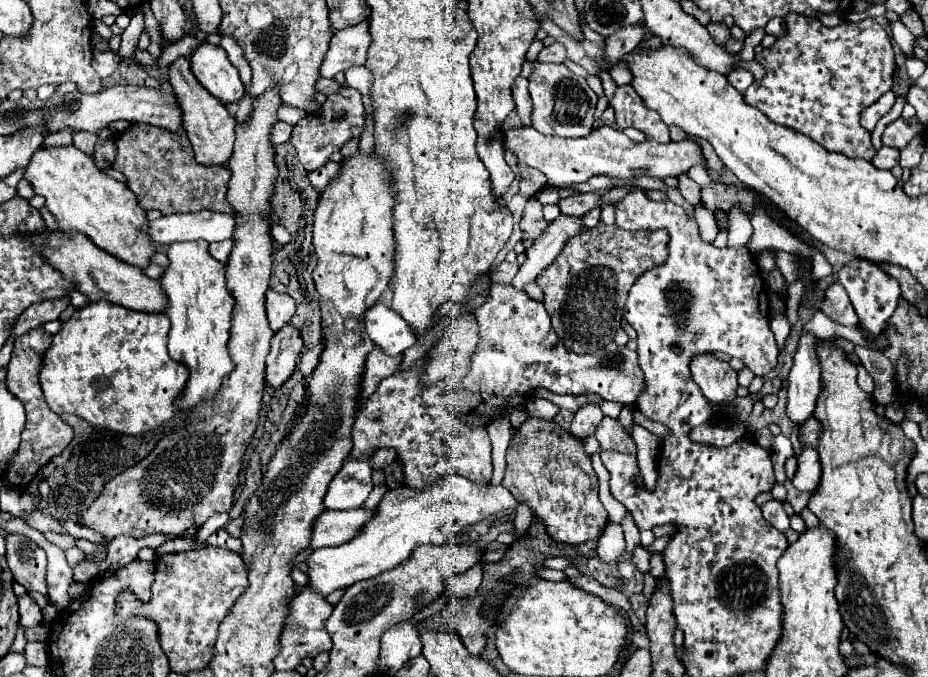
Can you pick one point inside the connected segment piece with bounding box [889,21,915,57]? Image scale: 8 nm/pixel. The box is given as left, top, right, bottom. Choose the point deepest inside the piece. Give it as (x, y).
(903, 38)

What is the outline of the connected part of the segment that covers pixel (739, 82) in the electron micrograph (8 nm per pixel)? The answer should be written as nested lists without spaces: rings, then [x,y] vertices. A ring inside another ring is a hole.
[[[735,69],[735,71],[731,71],[731,75],[727,75],[727,79],[729,79],[729,83],[737,89],[737,91],[741,91],[741,93],[745,93],[745,89],[753,83],[753,75],[749,73],[749,71],[745,71],[745,69]]]

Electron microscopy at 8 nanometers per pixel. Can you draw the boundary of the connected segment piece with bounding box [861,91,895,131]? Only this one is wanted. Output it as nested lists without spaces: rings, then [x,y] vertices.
[[[887,91],[877,103],[873,103],[871,107],[867,107],[863,113],[861,113],[861,125],[867,129],[867,131],[873,131],[875,129],[875,123],[885,115],[889,113],[889,109],[895,105],[895,95],[891,91]]]

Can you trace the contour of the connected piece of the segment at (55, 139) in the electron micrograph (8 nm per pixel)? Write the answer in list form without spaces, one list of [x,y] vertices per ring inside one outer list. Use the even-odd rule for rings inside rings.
[[[63,129],[63,131],[57,131],[57,133],[49,133],[43,141],[41,147],[49,149],[49,147],[65,147],[65,145],[73,145],[73,129]]]

